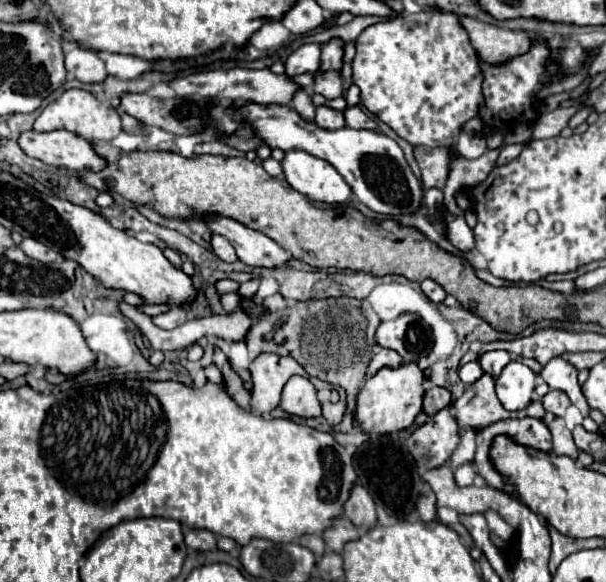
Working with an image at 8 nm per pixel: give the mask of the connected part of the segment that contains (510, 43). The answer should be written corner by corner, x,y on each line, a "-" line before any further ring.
458,16
458,20
468,32
470,44
474,46
478,58
490,66
506,64
512,58
530,52
530,48
536,44
536,36
530,32
502,30
468,16

